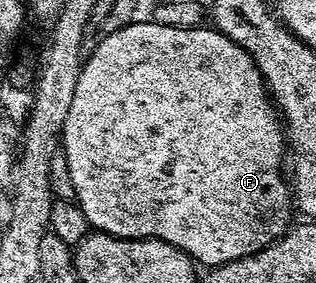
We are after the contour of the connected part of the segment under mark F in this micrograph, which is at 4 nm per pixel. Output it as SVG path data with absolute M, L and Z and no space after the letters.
M153 19L137 21L124 24L120 31L112 31L102 38L83 60L76 95L72 95L72 107L68 107L68 119L62 128L60 149L67 157L75 198L88 223L99 233L111 233L117 237L155 237L164 243L172 243L194 258L199 266L206 265L202 267L226 265L268 247L291 224L292 194L284 176L282 125L270 104L265 82L254 61L245 49L213 27L177 29L158 25Z

